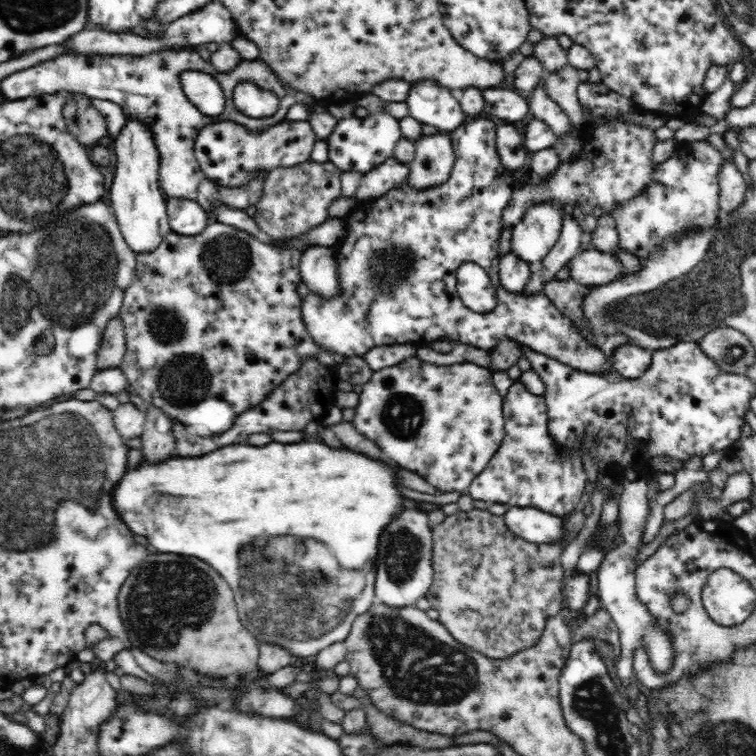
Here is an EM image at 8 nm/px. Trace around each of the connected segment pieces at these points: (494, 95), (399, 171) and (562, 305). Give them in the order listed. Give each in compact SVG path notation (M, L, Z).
M488 87L481 89L481 93L485 102L483 112L487 114L488 118L492 118L496 122L514 124L522 120L529 112L529 103L525 100L524 95L512 88Z
M393 157L378 167L363 173L355 198L370 201L382 197L407 180L409 166L396 161Z
M556 275L550 282L544 284L545 295L556 305L562 314L568 316L575 324L580 327L582 335L587 333L585 329L587 324L582 312L582 301L586 294L589 293L589 286L578 284L575 280L568 278L567 280L558 281Z

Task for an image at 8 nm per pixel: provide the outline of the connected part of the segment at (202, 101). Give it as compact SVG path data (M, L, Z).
M186 70L180 74L180 83L184 94L205 115L219 115L227 104L220 83L211 74Z

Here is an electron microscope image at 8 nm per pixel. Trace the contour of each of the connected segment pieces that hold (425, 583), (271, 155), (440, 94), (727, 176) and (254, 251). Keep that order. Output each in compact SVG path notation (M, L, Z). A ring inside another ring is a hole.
M404 508L398 518L382 532L378 546L378 562L375 580L375 596L392 608L415 606L424 598L432 584L433 533L428 513Z
M281 121L264 132L245 131L245 127L234 122L218 122L200 130L194 151L206 178L216 182L218 187L246 187L246 174L272 172L274 168L290 168L310 161L317 137L308 121Z
M436 79L411 83L405 103L412 118L440 131L452 132L467 120L461 103L452 97L449 88L438 84Z
M724 161L720 174L718 174L718 185L720 188L720 211L727 213L738 209L746 200L747 182L742 172L732 162Z
M216 221L210 222L200 234L194 236L184 236L171 231L166 234L156 250L152 250L148 254L137 254L134 280L123 292L123 302L119 312L126 333L126 352L124 352L120 367L126 375L127 384L134 388L133 392L150 405L154 405L156 408L170 414L172 418L178 418L180 422L186 422L186 426L192 426L196 434L210 436L210 434L220 434L222 430L228 430L234 424L238 414L242 414L250 406L256 406L260 402L264 402L270 391L280 386L290 375L294 374L304 359L314 358L333 369L341 362L344 362L346 356L320 348L312 340L304 324L301 315L303 299L296 291L297 285L301 282L299 268L302 262L302 253L304 252L302 248L306 248L305 244L304 246L298 246L298 248L287 248L287 246L279 246L278 244L272 246L260 242L251 234L235 226Z

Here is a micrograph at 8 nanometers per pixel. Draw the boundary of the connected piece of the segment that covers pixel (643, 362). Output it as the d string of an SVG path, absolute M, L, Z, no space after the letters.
M627 342L613 353L612 366L624 378L640 378L652 362L652 352Z

